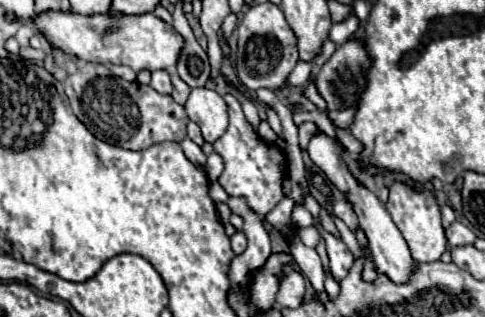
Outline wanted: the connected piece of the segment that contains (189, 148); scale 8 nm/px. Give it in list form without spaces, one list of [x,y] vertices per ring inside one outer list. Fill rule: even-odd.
[[[184,138],[184,140],[180,142],[180,146],[182,146],[182,150],[184,150],[184,154],[186,154],[186,158],[188,158],[190,162],[194,162],[194,164],[200,166],[200,168],[204,168],[206,156],[202,154],[202,150],[200,150],[190,138]]]

